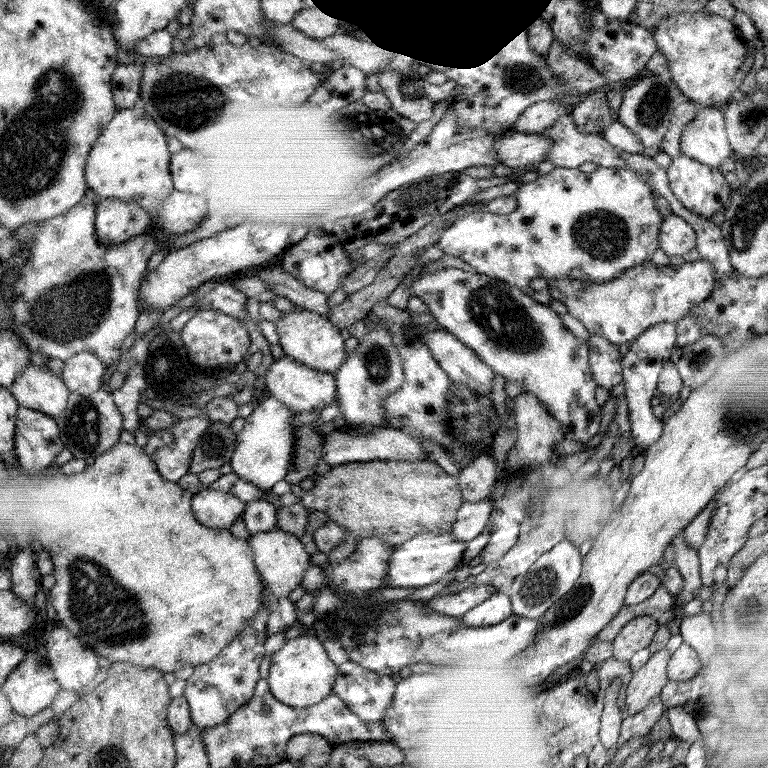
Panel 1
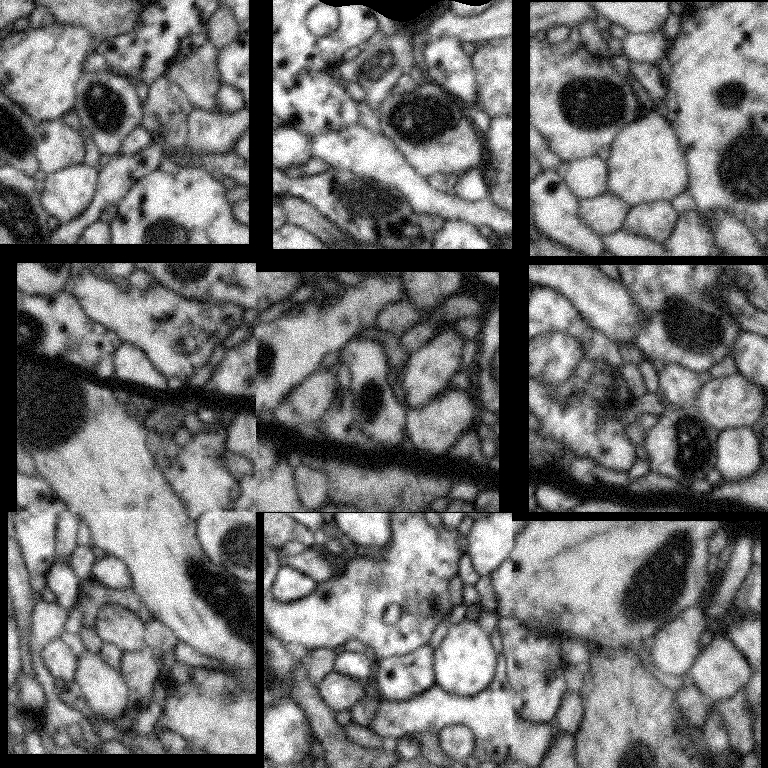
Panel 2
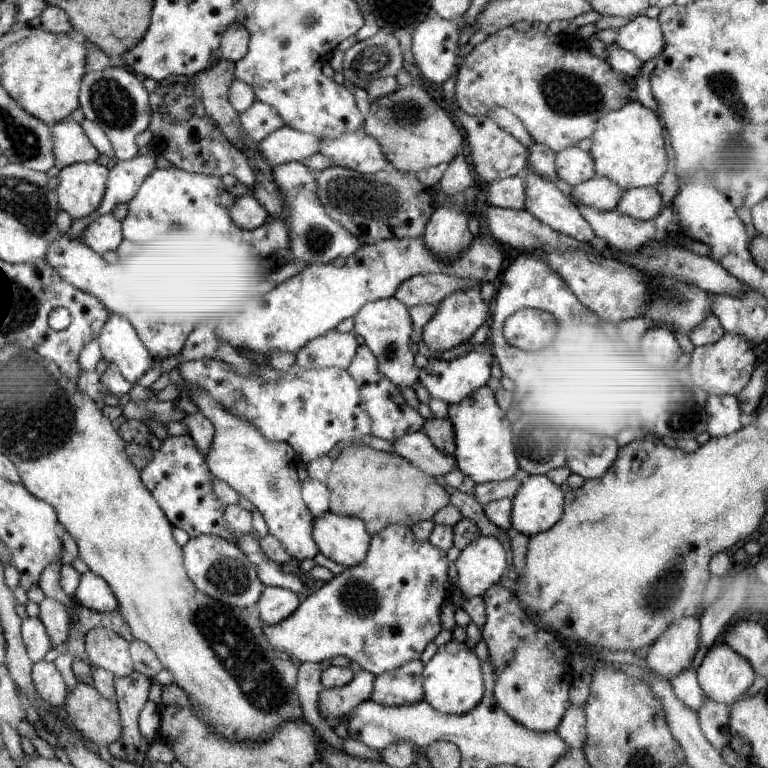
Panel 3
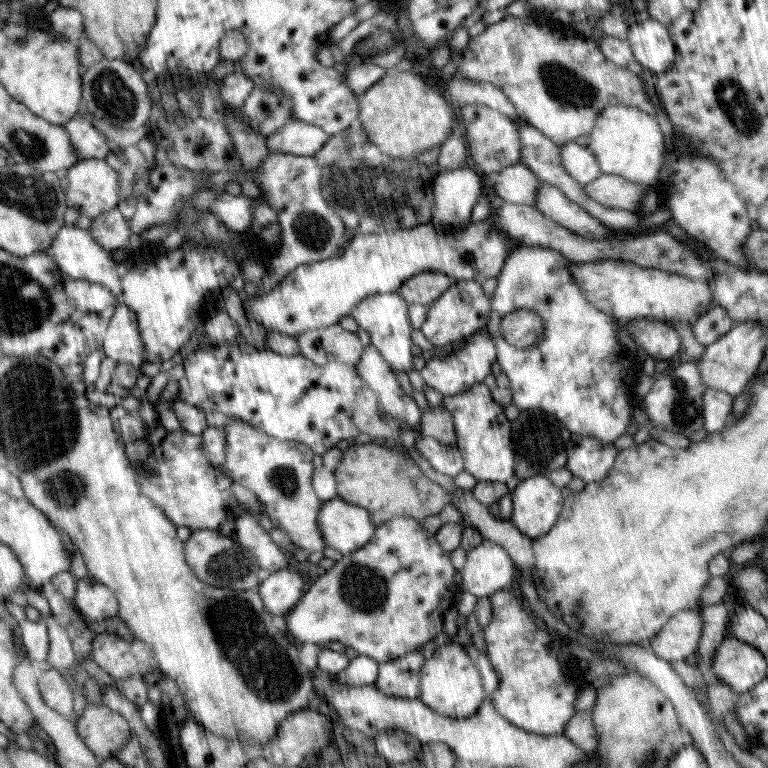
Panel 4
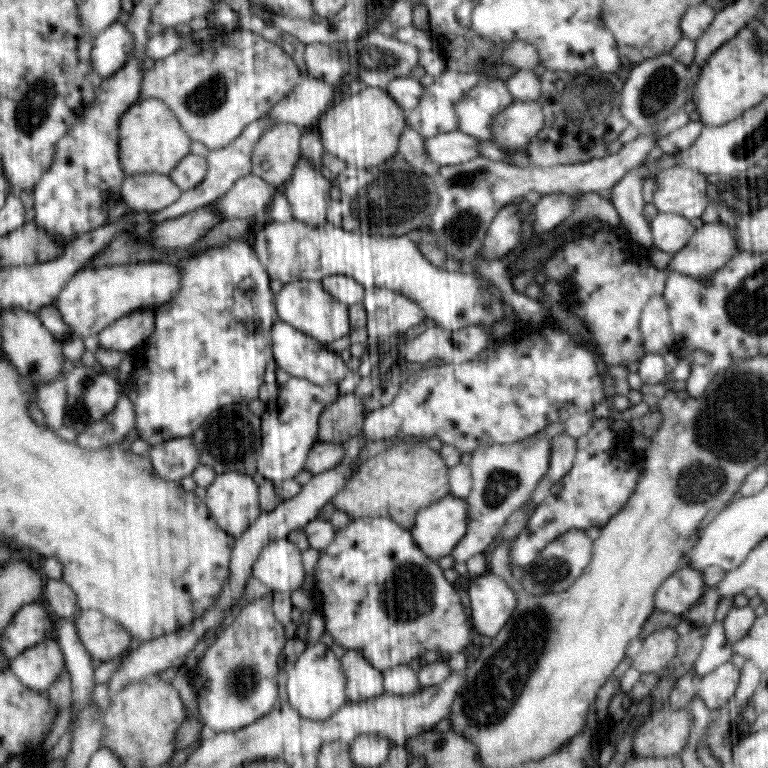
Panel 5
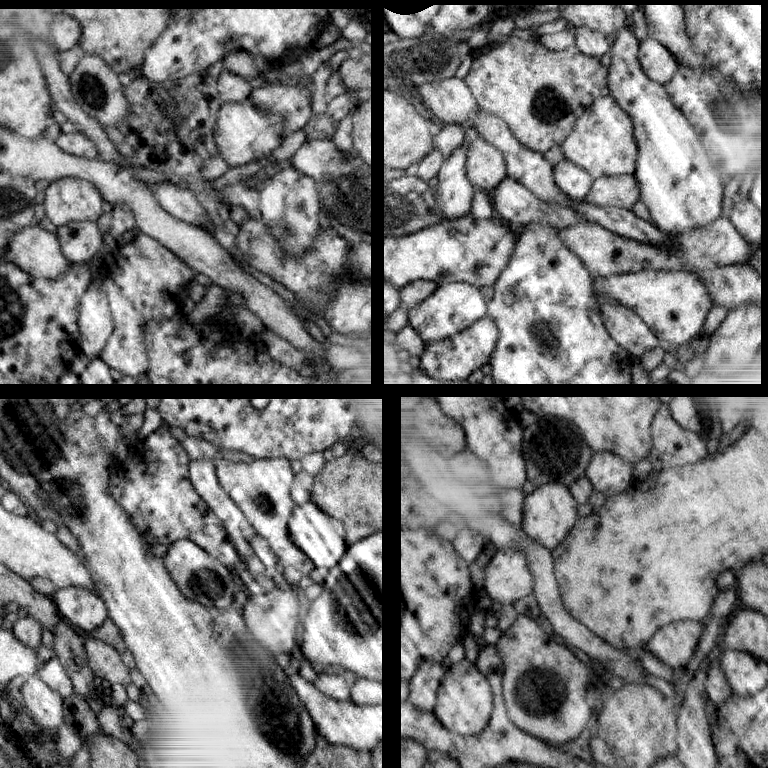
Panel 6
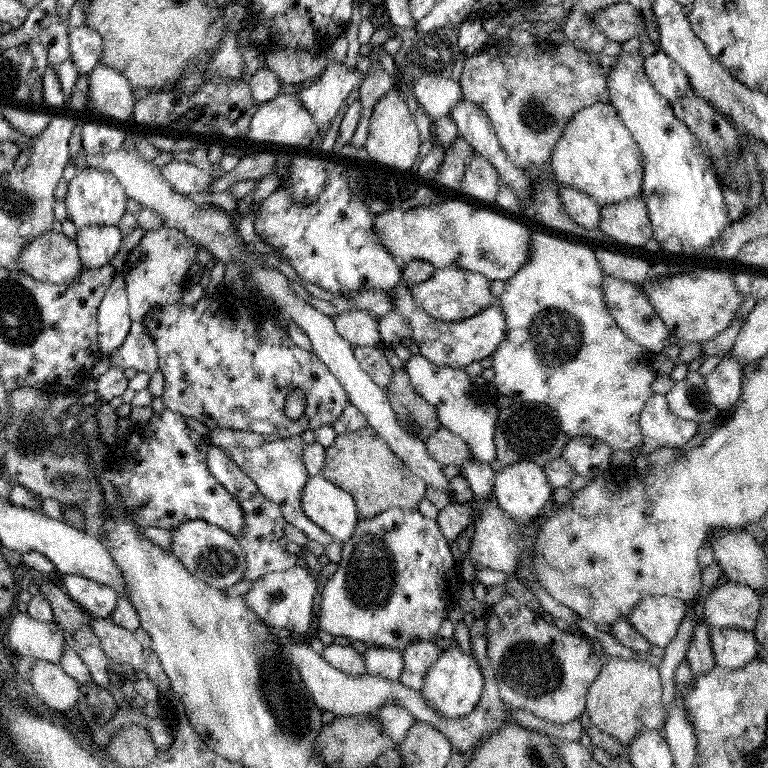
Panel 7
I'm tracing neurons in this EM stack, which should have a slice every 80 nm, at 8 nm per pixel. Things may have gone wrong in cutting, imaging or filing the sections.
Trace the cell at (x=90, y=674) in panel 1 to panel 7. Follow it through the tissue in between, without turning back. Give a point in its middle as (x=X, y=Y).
(x=658, y=620)

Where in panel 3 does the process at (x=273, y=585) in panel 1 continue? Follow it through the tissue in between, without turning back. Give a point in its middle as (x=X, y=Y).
(x=483, y=564)

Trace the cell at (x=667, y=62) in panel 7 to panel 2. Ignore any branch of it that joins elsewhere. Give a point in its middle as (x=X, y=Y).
(x=651, y=49)

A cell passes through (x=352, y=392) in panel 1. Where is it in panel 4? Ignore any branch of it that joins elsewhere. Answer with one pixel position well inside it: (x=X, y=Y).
(x=386, y=319)

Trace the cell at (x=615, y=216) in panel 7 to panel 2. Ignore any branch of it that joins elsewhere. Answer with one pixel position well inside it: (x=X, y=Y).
(x=605, y=214)

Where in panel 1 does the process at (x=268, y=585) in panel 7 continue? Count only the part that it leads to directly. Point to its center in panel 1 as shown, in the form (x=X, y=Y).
(x=493, y=610)

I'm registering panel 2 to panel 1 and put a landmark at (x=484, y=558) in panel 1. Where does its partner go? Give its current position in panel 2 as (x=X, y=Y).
(x=315, y=521)

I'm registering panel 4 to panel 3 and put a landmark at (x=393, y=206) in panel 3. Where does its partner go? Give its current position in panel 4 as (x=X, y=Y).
(x=390, y=198)

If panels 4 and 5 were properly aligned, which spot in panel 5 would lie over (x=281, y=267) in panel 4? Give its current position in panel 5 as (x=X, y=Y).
(x=489, y=271)

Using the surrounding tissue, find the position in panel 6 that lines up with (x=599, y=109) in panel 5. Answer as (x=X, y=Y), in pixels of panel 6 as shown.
(x=154, y=118)

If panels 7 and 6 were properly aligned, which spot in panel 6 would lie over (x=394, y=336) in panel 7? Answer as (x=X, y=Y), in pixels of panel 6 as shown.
(x=397, y=351)

